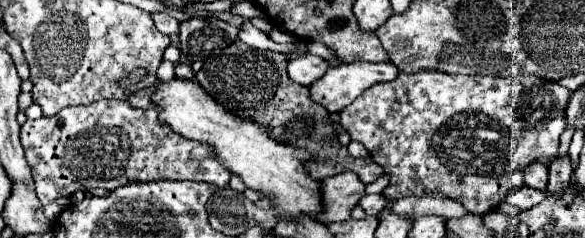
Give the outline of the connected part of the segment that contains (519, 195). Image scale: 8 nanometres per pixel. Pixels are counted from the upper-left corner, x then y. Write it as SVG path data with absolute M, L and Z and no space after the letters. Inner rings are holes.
M521 187L517 193L509 193L509 197L507 197L507 201L511 205L515 205L519 211L531 209L531 207L539 205L543 199L545 199L545 193L529 189L529 187Z

